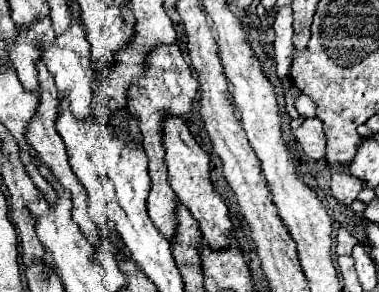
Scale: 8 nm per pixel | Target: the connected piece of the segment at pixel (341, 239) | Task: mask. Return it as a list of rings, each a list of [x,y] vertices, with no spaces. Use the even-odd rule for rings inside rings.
[[[340,229],[338,237],[336,237],[336,253],[338,255],[350,255],[352,247],[358,243],[358,239],[348,231],[348,229]]]

